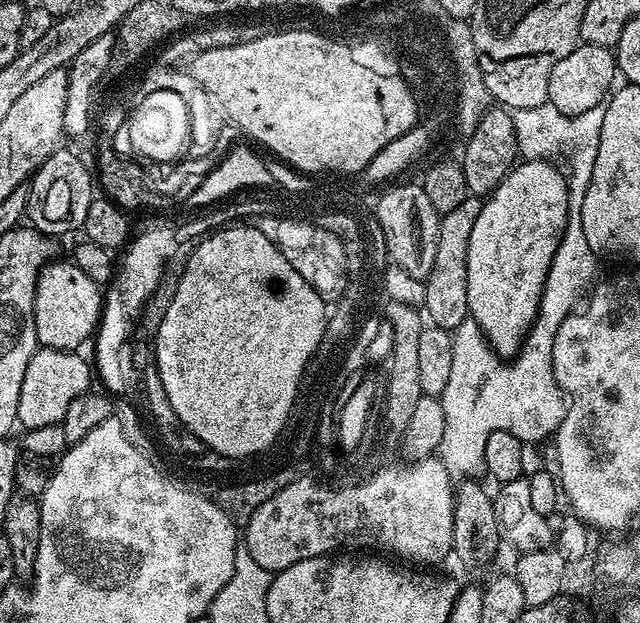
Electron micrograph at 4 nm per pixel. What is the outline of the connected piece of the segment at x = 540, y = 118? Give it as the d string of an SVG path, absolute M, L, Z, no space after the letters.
M546 101L538 108L513 110L511 115L514 120L516 149L521 159L552 160L555 159L555 154L565 154L568 157L568 223L558 244L558 252L554 254L554 260L550 264L548 279L540 297L540 312L515 358L499 358L488 347L480 326L470 316L462 320L456 330L451 331L454 368L450 368L450 381L439 396L445 412L445 431L439 459L456 480L471 479L484 470L486 442L494 432L505 430L518 436L525 444L540 442L543 438L551 439L555 435L564 419L566 395L554 376L554 338L558 336L558 328L562 328L562 324L581 305L582 299L597 281L598 258L592 253L590 244L586 244L580 209L584 203L586 188L594 176L594 159L598 157L604 106L595 106L590 108L590 112L581 114L563 114L558 112L558 108L554 108L552 102Z

